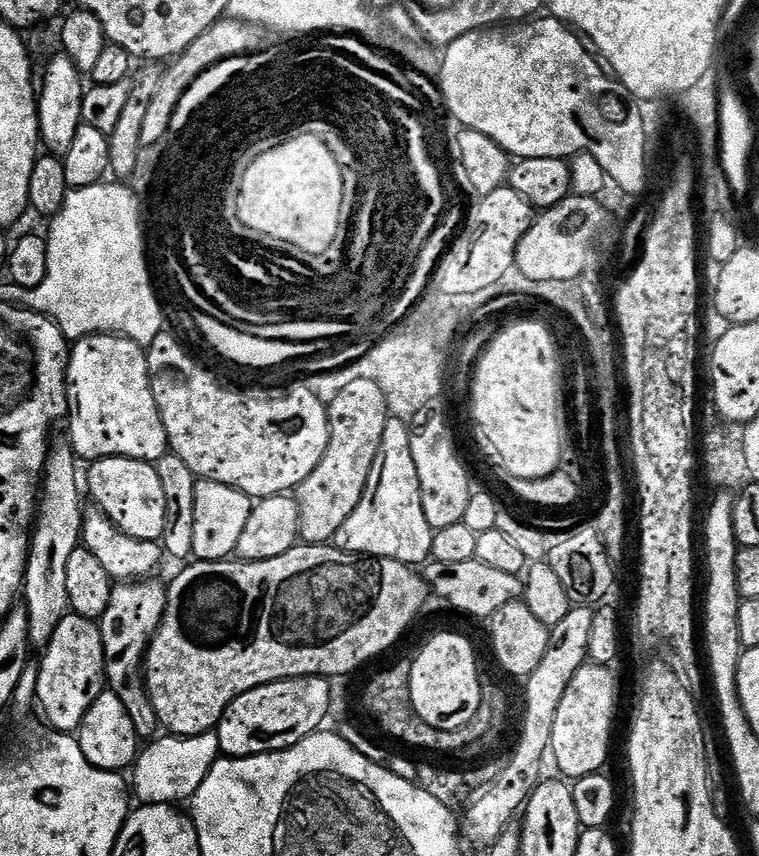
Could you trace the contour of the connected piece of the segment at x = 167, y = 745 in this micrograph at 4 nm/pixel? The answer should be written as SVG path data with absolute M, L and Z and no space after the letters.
M215 731L197 736L173 736L164 734L153 739L149 748L141 747L135 764L130 769L130 788L140 799L141 805L170 804L179 805L179 800L191 801L192 795L202 786L206 774L210 774L216 761L221 759L220 743Z

